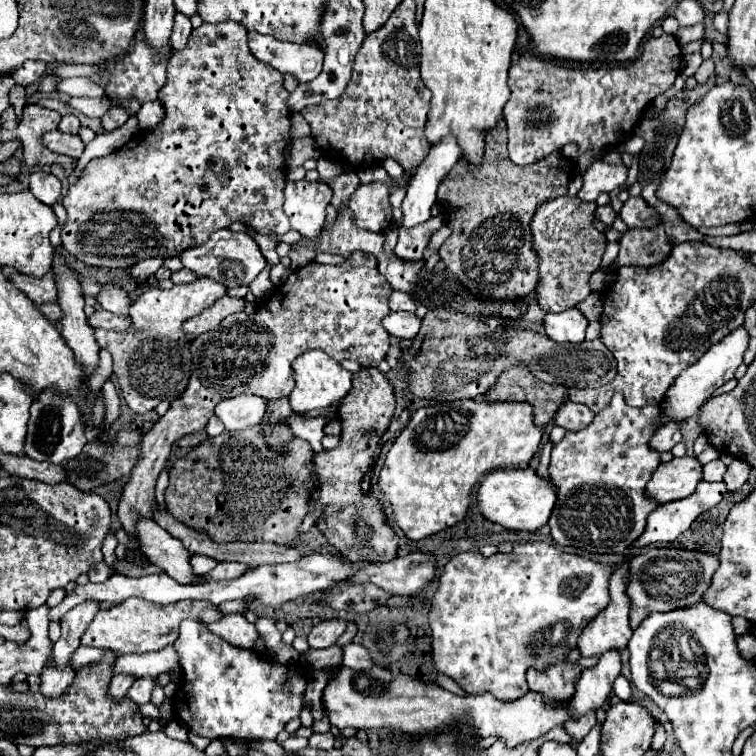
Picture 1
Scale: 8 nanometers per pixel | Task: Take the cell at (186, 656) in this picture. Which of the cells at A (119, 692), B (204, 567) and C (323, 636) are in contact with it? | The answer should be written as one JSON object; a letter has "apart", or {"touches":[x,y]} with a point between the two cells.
{"A":"apart","B":"apart","C":"apart"}

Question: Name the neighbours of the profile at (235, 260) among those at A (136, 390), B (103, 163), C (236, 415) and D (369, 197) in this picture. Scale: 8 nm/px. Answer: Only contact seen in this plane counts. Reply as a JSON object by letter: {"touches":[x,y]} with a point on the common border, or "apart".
{"A":{"touches":[215,280]},"B":{"touches":[203,242]},"C":"apart","D":"apart"}

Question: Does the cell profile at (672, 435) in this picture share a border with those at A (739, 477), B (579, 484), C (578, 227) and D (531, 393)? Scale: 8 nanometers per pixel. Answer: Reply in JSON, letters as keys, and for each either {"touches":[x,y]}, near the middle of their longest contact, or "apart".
{"A":"apart","B":{"touches":[650,441]},"C":"apart","D":"apart"}

